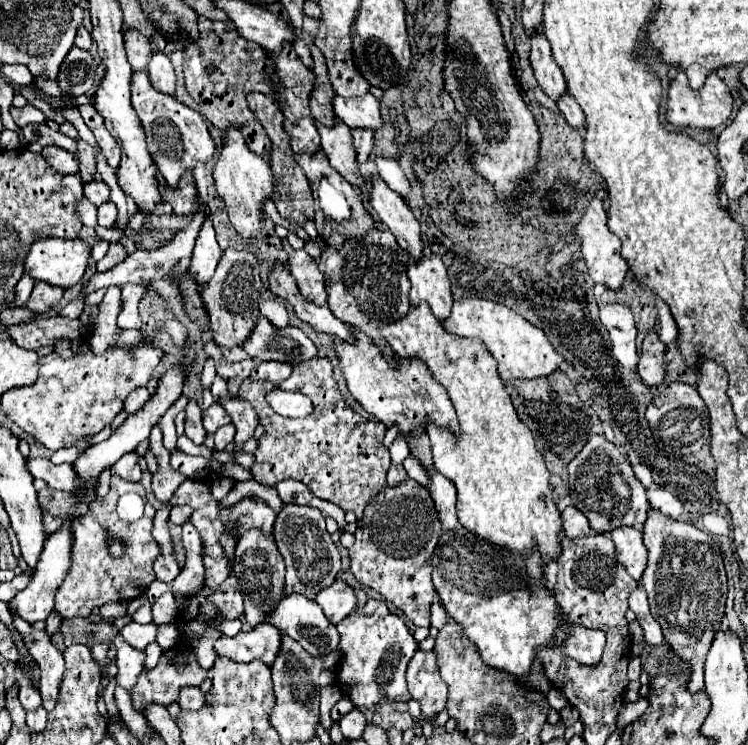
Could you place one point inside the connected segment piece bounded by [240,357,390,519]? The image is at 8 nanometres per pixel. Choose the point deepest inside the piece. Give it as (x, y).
(340, 455)

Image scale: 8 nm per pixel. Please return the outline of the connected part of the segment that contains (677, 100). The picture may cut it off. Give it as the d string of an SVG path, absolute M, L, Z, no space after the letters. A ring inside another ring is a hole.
M684 71L676 73L676 77L670 83L670 91L668 91L668 103L666 103L666 123L672 125L674 129L680 127L692 127L692 129L716 129L720 125L724 125L730 119L732 113L732 95L728 85L716 75L710 73L704 87L698 91L688 89L688 81Z

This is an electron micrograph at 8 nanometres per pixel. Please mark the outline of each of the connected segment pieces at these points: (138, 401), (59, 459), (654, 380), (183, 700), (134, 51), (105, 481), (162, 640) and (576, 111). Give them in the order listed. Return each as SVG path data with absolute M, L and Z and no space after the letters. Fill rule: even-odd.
M138 387L138 389L134 389L134 391L128 395L128 399L126 399L126 403L124 403L124 409L126 409L128 413L134 413L134 409L144 407L144 403L148 401L148 397L150 397L148 389L146 389L146 387Z
M70 447L70 449L58 449L58 451L52 453L50 461L52 463L74 463L78 455L80 455L80 451L74 449L74 447Z
M650 331L640 349L640 359L638 359L638 375L648 387L656 387L664 381L666 377L666 365L664 365L664 349L666 345L658 339L654 331Z
M184 687L184 691L180 691L180 699L178 705L182 709L200 709L204 705L204 693L198 687Z
M126 29L124 31L124 43L126 43L126 57L128 63L132 65L134 71L146 71L148 69L148 59L152 57L150 41L136 29Z
M109 469L103 471L99 477L99 482L97 486L96 499L103 499L108 494L110 490L110 480L111 472Z
M160 625L160 629L158 629L158 639L156 639L156 641L158 641L158 645L160 645L164 651L176 647L178 639L180 639L180 633L178 633L176 627L172 627L172 625Z
M568 93L562 97L562 101L558 101L558 109L562 111L562 115L564 115L564 119L568 121L570 127L574 127L578 131L584 129L584 125L586 125L584 111L580 109L580 105Z

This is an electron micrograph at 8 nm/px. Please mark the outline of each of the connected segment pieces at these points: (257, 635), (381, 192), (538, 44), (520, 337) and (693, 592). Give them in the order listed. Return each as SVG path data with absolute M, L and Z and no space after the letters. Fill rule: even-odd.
M258 625L248 633L238 633L236 637L220 637L214 645L214 651L220 657L232 661L254 661L262 659L266 665L272 665L280 649L280 631L274 625Z
M378 175L370 177L370 205L380 221L392 231L398 245L420 259L424 245L420 241L420 225L414 219L408 203L396 191L392 191Z
M536 35L530 41L532 41L530 63L532 63L534 75L538 79L538 85L552 101L558 101L566 93L566 81L564 81L562 69L552 59L550 43L544 35L540 35L540 37Z
M466 297L462 301L454 301L450 317L442 323L448 333L460 337L480 337L486 349L498 363L498 373L504 381L510 379L534 379L546 377L562 365L562 357L554 351L550 341L546 339L544 331L530 325L524 317L514 313L502 303L486 301L478 297Z
M656 509L648 511L648 519L644 523L642 539L644 539L644 545L648 549L648 567L642 575L642 585L648 591L648 601L650 601L652 615L660 623L664 639L674 649L674 653L692 663L692 667L694 667L692 677L702 677L704 659L706 659L706 653L710 649L712 637L720 629L720 621L724 617L726 593L728 593L722 551L720 551L718 543L714 541L714 537L700 531L696 525L680 521L680 519L666 517Z

